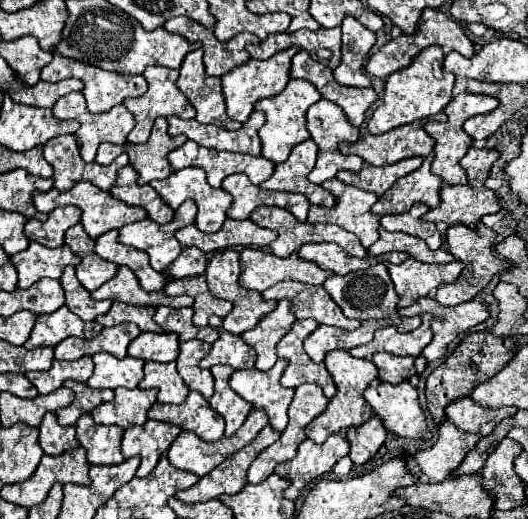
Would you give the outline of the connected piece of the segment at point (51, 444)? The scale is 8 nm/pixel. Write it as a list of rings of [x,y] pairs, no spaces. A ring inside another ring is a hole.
[[[48,412],[48,414],[42,418],[42,424],[38,426],[38,430],[40,430],[40,446],[42,446],[44,454],[56,456],[56,454],[62,454],[64,450],[78,448],[76,428],[74,428],[74,426],[62,428],[62,426],[58,424],[54,412]]]

